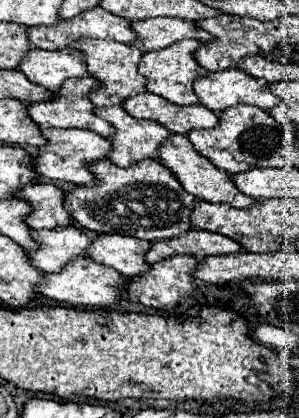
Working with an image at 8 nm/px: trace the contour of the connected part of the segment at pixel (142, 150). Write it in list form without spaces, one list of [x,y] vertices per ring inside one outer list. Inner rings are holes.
[[[103,107],[95,113],[117,127],[115,137],[109,139],[115,145],[109,159],[119,167],[131,167],[133,163],[145,159],[159,159],[161,143],[171,137],[171,131],[165,125],[157,121],[135,119],[123,107]]]

